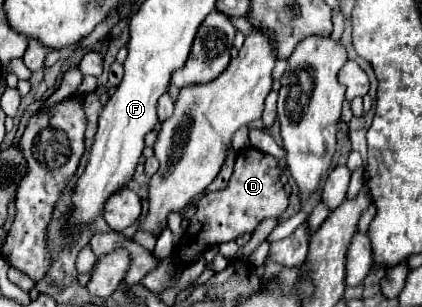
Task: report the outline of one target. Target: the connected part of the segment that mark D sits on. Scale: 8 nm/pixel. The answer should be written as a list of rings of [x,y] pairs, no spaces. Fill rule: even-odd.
[[[254,147],[242,149],[236,157],[234,173],[230,177],[228,187],[214,193],[206,193],[196,201],[196,213],[190,217],[188,229],[176,245],[178,265],[188,267],[206,249],[224,241],[232,241],[242,233],[252,233],[266,217],[280,217],[288,207],[288,193],[284,191],[280,175],[282,167],[272,155],[266,155]]]

